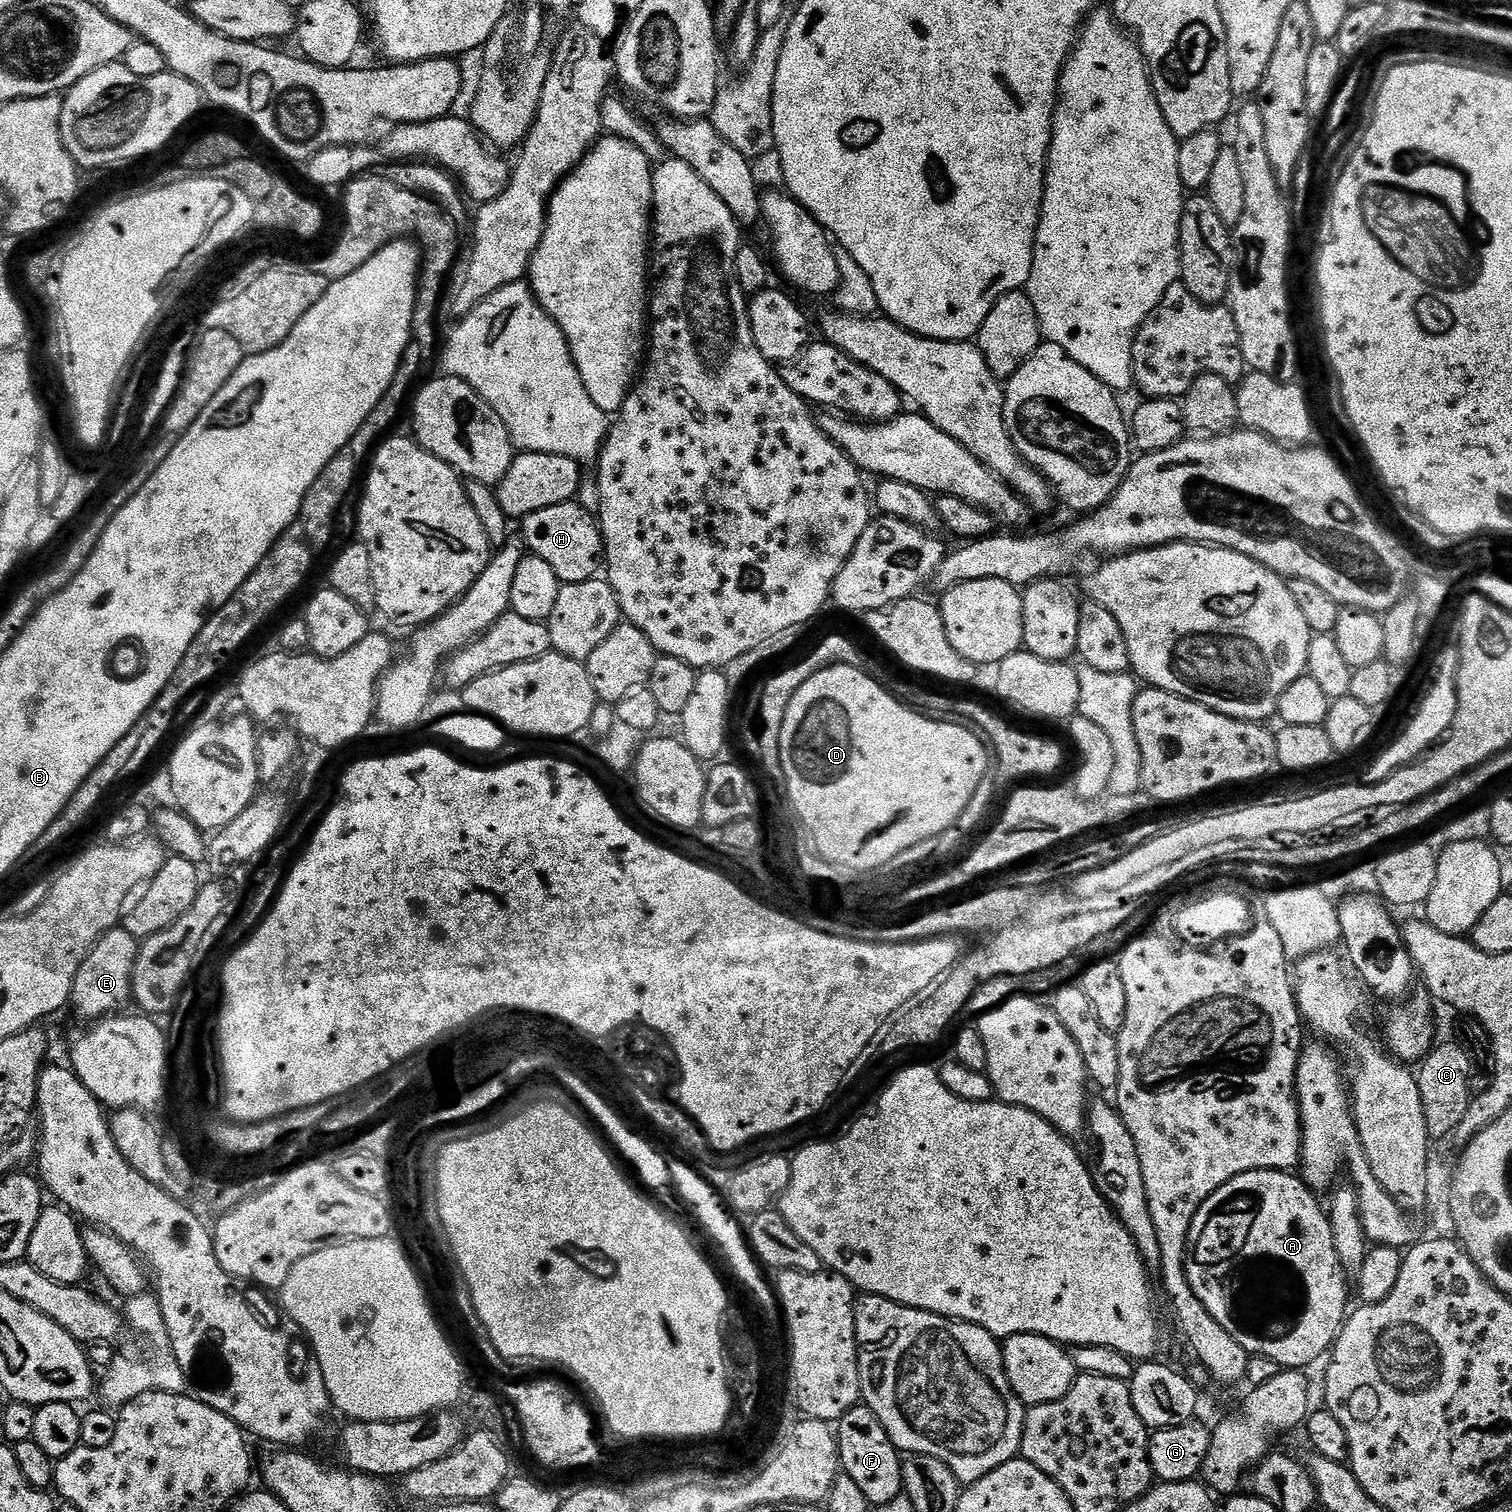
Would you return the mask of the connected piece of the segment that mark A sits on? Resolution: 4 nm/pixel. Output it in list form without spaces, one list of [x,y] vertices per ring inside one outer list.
[[[1254,1170],[1246,1174],[1238,1174],[1226,1182],[1194,1214],[1194,1222],[1190,1226],[1188,1235],[1188,1257],[1184,1265],[1186,1266],[1186,1278],[1198,1294],[1198,1302],[1210,1310],[1210,1318],[1215,1318],[1222,1327],[1240,1343],[1244,1349],[1252,1356],[1265,1356],[1273,1359],[1280,1364],[1284,1370],[1304,1370],[1307,1364],[1312,1364],[1320,1355],[1327,1353],[1336,1342],[1336,1337],[1340,1335],[1340,1329],[1343,1328],[1346,1317],[1349,1315],[1348,1292],[1350,1296],[1350,1280],[1345,1276],[1344,1268],[1338,1262],[1338,1250],[1334,1250],[1334,1234],[1328,1221],[1328,1214],[1323,1203],[1316,1201],[1317,1193],[1304,1183],[1299,1175],[1291,1171],[1275,1172],[1274,1170]]]

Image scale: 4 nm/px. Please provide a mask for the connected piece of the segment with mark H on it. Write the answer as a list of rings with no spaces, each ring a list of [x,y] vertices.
[[[569,502],[558,506],[546,506],[546,510],[534,510],[534,514],[523,517],[524,533],[522,539],[527,551],[531,555],[542,558],[558,574],[561,584],[573,584],[574,582],[586,582],[601,571],[602,557],[604,554],[604,537],[600,535],[600,526],[597,517],[587,508],[581,508],[579,503]]]

